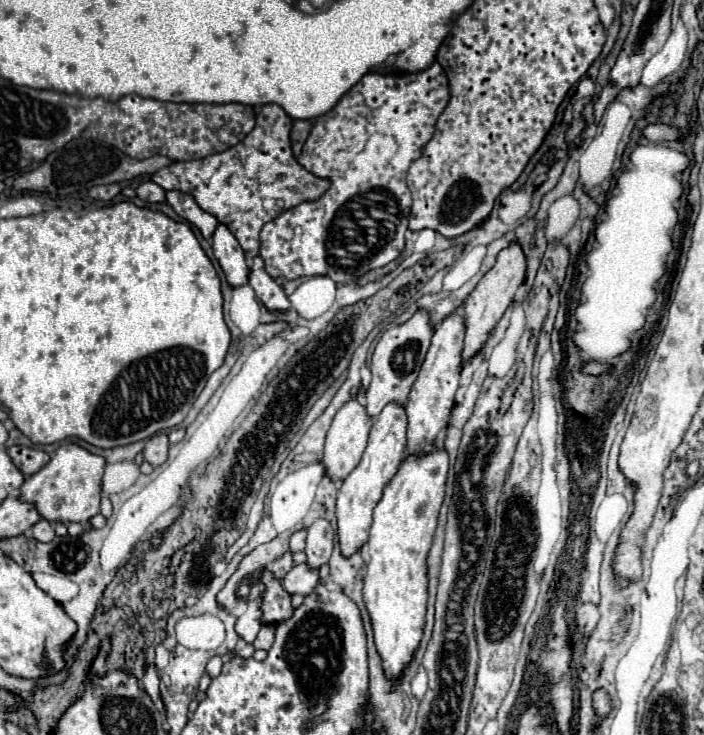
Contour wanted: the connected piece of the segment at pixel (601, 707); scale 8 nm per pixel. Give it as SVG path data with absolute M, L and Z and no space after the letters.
M597 690L597 692L593 694L593 706L595 706L595 710L597 710L597 714L599 714L599 716L609 714L609 710L611 710L611 700L609 700L607 692Z

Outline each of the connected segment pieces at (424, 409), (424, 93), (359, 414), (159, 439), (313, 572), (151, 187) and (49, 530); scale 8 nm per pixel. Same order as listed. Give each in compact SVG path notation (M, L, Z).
M459 312L449 314L433 332L425 362L413 384L413 392L409 394L409 404L405 404L407 420L409 420L407 454L429 452L433 448L433 442L439 438L441 430L449 422L451 410L455 406L455 392L459 388L459 378L461 378L463 340L465 340L465 316Z
M433 62L427 70L417 74L369 72L337 102L333 110L319 116L303 146L299 164L313 174L327 176L331 180L331 188L319 200L303 202L261 228L259 254L265 260L265 270L273 278L285 276L287 280L327 274L337 284L343 284L349 282L349 278L361 278L367 270L381 268L395 260L405 246L405 230L411 208L411 192L405 184L405 174L433 136L435 122L447 102L447 74L437 62Z
M357 398L345 402L335 414L325 442L325 472L333 480L343 480L361 460L371 430L371 416Z
M155 434L151 436L147 442L145 442L145 448L143 448L143 456L145 460L157 468L161 464L167 462L167 448L169 448L169 438L167 434Z
M307 562L295 564L283 578L283 588L289 594L307 596L319 582L319 568L309 568Z
M147 180L147 182L139 184L137 196L139 196L141 200L147 200L147 202L163 202L163 200L165 200L165 190L163 190L159 184Z
M41 518L41 520L31 528L31 532L33 532L33 538L39 540L39 542L51 542L51 540L55 538L53 524L51 524L49 520L45 520L45 518Z

